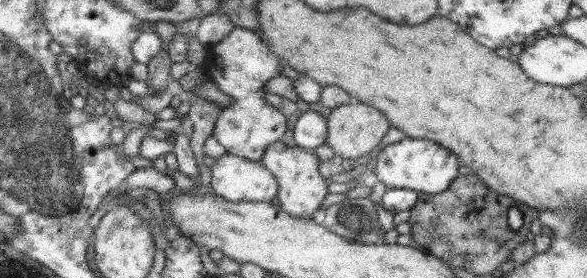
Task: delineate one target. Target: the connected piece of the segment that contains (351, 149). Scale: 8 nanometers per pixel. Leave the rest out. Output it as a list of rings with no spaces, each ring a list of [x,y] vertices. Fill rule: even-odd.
[[[357,102],[352,105],[341,105],[330,113],[328,117],[328,141],[335,153],[350,160],[359,159],[363,155],[369,155],[381,139],[387,135],[387,131],[393,125],[377,107],[370,104]]]

